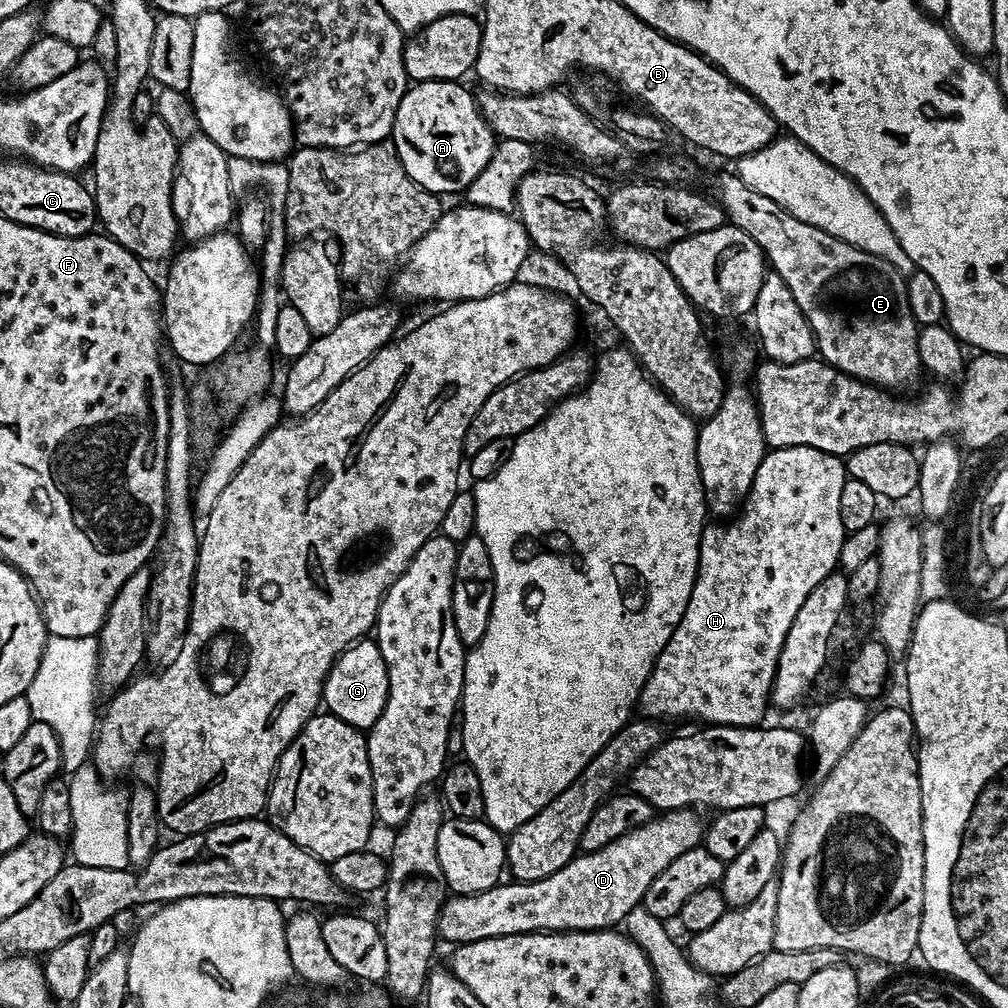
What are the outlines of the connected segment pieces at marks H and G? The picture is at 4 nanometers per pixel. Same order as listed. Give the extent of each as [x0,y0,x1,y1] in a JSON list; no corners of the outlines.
[[638,446,846,728],[323,639,388,730]]

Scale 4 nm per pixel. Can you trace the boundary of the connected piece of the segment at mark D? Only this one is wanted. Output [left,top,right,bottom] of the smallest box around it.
[436,808,702,946]

